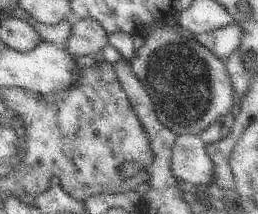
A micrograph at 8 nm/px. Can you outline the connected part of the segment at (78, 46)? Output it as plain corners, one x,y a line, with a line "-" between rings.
80,19
70,30
65,49
71,56
96,54
108,43
108,34
94,19

